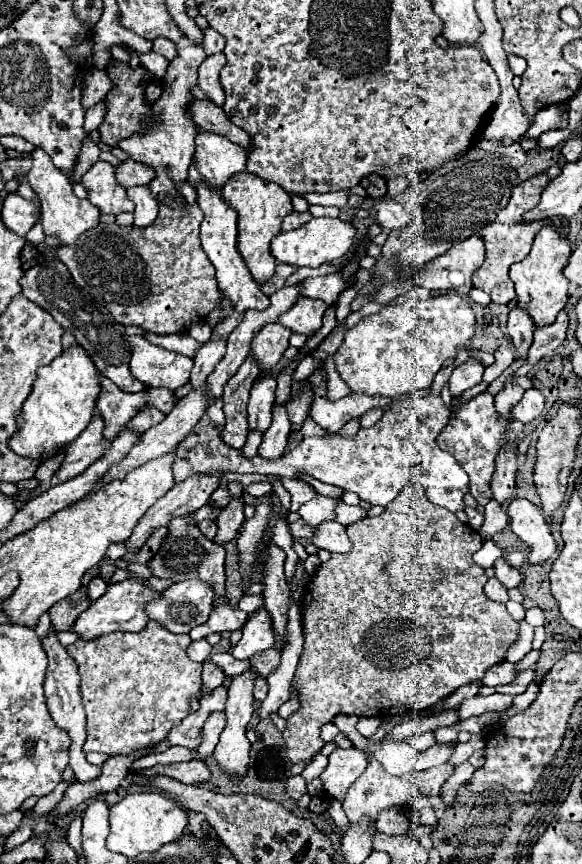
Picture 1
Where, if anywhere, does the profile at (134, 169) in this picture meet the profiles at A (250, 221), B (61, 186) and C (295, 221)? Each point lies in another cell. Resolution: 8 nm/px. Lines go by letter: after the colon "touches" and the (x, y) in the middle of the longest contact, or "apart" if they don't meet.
A: apart
B: apart
C: apart

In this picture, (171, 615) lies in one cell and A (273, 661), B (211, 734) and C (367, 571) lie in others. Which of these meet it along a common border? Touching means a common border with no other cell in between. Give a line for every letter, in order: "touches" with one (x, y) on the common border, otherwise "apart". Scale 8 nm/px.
A: apart
B: apart
C: apart

